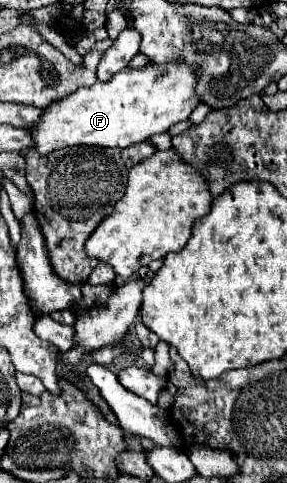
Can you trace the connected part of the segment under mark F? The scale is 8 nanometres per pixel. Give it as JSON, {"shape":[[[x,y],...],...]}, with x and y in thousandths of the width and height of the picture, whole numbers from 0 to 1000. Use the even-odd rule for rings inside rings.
{"shape":[[[652,130],[505,135],[477,147],[436,139],[401,151],[387,168],[338,168],[317,180],[275,180],[275,188],[254,188],[233,205],[178,213],[101,275],[115,284],[115,308],[143,321],[268,300],[429,308],[491,296],[540,275],[575,275],[596,259],[645,251],[686,217],[679,151]]]}

